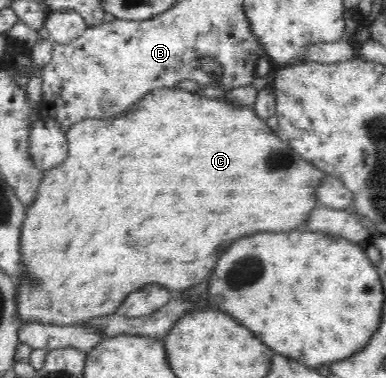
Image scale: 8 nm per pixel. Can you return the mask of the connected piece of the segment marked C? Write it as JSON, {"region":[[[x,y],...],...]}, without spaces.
{"region":[[[177,87],[160,88],[149,92],[124,113],[104,119],[77,121],[68,129],[65,136],[67,156],[60,165],[42,173],[36,201],[26,208],[27,213],[20,237],[20,252],[22,252],[22,264],[26,266],[28,275],[17,281],[17,310],[22,320],[28,318],[58,326],[78,326],[80,322],[91,317],[113,314],[128,294],[141,290],[146,285],[159,285],[174,294],[195,286],[205,286],[211,276],[210,271],[216,269],[216,261],[220,261],[220,253],[224,253],[224,249],[228,249],[228,245],[232,245],[234,239],[258,231],[287,232],[288,229],[301,229],[308,221],[312,209],[319,205],[316,189],[322,185],[324,177],[327,176],[324,170],[313,166],[298,156],[293,149],[284,145],[268,127],[267,121],[256,114],[254,105],[242,107],[230,103],[224,97],[206,97]]]}

